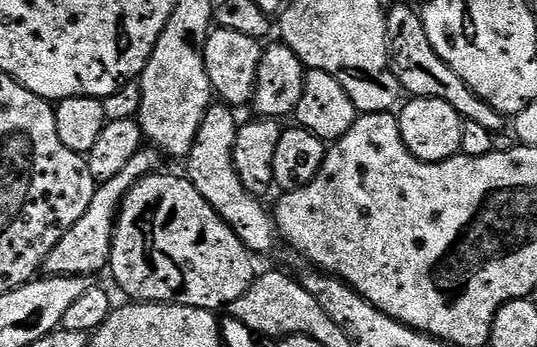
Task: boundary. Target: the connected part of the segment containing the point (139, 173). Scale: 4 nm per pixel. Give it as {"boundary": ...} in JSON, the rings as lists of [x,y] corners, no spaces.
{"boundary":[[[142,148],[110,180],[99,183],[94,192],[94,200],[90,200],[90,208],[86,208],[86,216],[58,240],[54,247],[54,252],[46,256],[44,261],[43,273],[48,276],[74,276],[75,278],[88,278],[96,274],[99,270],[107,271],[112,260],[112,241],[116,236],[116,219],[120,217],[120,205],[123,204],[124,198],[132,188],[148,174],[155,174],[161,169],[160,158],[162,154],[156,148]]]}

